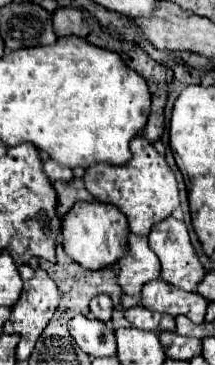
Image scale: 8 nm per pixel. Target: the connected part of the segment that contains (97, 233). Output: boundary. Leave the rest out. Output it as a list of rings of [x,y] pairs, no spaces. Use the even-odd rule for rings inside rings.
[[[93,201],[89,205],[73,205],[73,209],[65,215],[65,221],[61,223],[63,231],[63,249],[69,259],[83,265],[85,269],[103,269],[113,265],[123,251],[127,249],[127,237],[129,237],[129,225],[127,217],[113,205]]]

